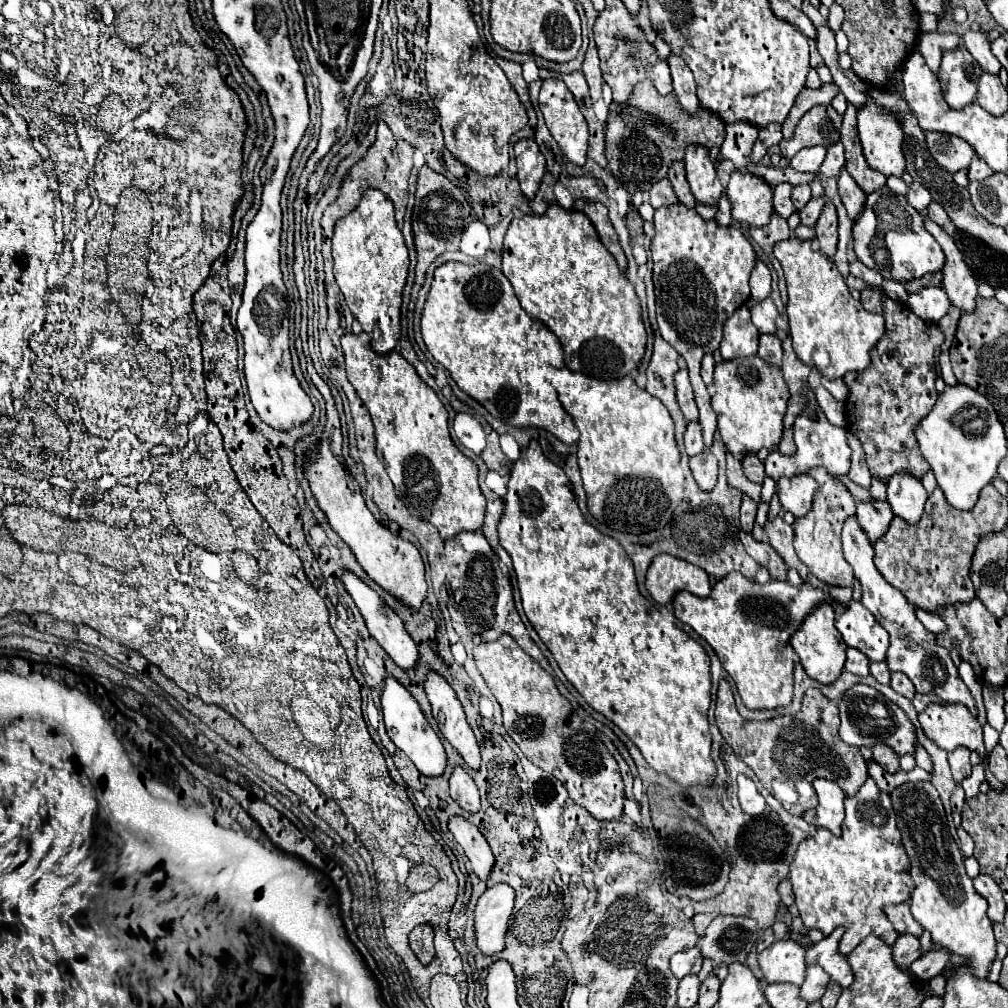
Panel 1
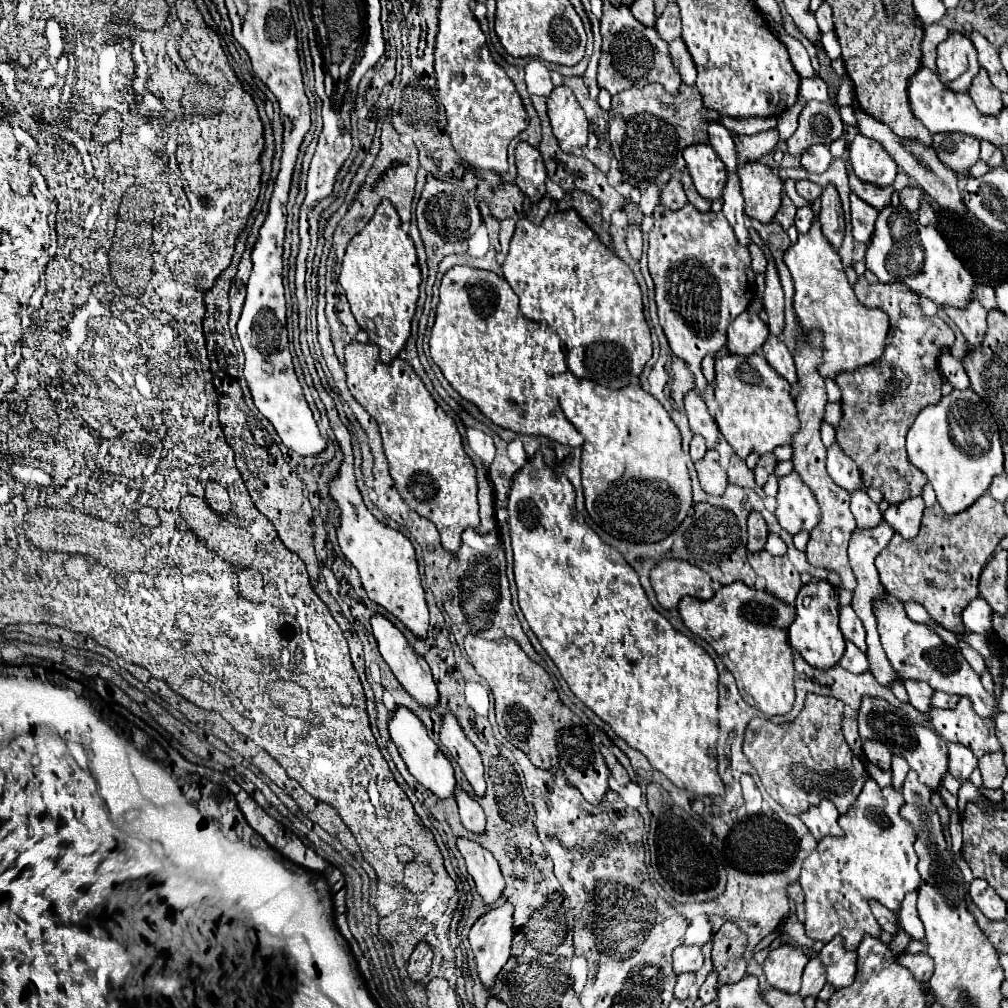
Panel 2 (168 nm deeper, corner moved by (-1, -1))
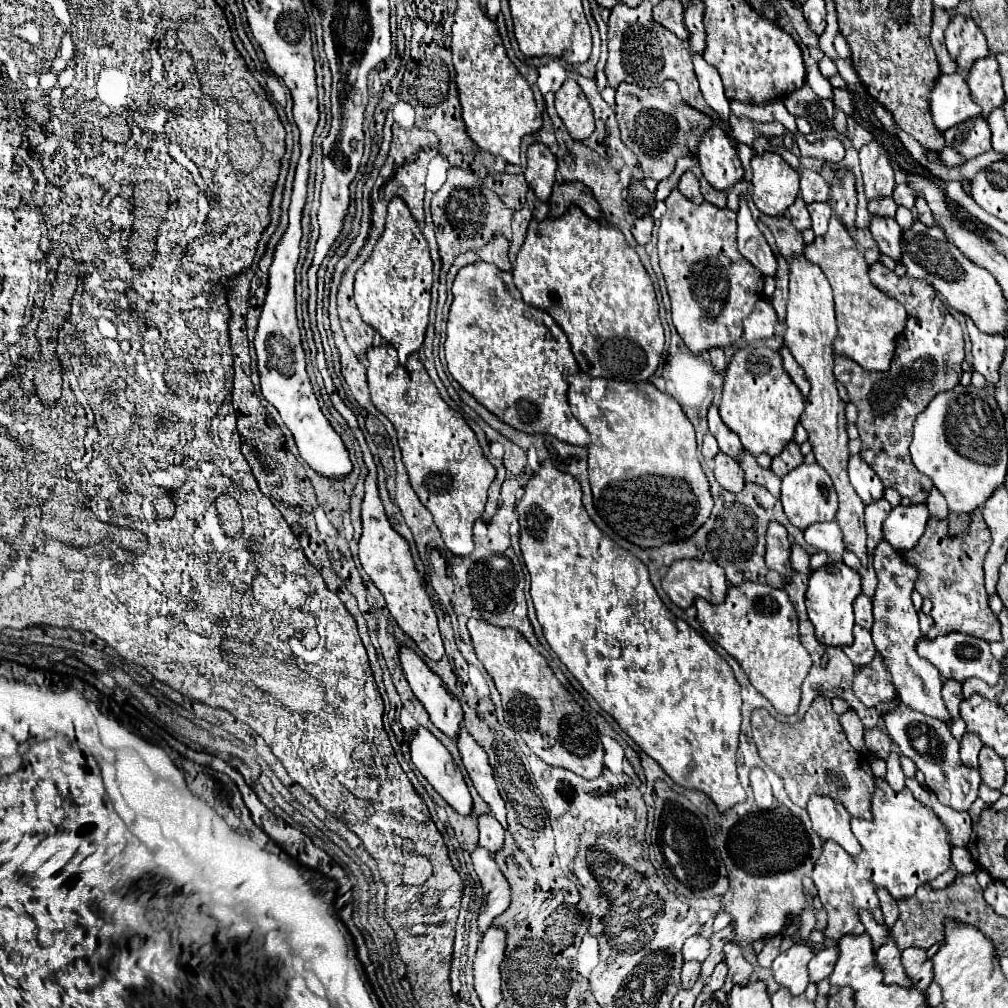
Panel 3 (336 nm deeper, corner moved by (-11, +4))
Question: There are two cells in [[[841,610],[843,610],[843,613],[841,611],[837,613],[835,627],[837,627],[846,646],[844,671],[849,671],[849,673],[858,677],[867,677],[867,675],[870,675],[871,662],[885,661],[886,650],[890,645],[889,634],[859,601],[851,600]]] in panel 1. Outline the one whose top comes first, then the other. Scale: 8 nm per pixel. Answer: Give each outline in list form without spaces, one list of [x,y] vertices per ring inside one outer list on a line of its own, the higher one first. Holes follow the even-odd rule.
[[[851,600],[836,616],[835,627],[846,648],[857,649],[869,662],[885,661],[889,634],[859,601]]]
[[[846,648],[844,671],[849,671],[849,673],[858,677],[867,677],[867,675],[870,675],[870,663],[869,659],[863,653],[858,652],[857,649]]]

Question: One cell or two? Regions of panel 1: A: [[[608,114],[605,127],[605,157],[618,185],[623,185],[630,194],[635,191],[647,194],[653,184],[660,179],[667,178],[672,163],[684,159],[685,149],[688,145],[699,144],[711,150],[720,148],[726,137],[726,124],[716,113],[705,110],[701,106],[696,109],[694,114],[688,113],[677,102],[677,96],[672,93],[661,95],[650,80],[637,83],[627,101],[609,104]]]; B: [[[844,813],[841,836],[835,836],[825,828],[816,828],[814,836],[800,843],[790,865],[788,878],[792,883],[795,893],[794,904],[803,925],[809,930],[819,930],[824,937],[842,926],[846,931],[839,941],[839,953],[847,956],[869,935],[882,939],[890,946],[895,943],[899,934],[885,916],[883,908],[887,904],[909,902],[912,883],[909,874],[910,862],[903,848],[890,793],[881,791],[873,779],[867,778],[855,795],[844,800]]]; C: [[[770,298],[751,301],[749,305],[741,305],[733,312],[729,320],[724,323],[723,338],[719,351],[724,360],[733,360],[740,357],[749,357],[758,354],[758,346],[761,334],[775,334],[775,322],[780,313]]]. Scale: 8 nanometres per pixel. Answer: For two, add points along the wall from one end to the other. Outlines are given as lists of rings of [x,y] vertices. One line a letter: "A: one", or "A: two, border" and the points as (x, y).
A: one
B: one
C: two, border (748, 305), (747, 308), (751, 321), (761, 333)

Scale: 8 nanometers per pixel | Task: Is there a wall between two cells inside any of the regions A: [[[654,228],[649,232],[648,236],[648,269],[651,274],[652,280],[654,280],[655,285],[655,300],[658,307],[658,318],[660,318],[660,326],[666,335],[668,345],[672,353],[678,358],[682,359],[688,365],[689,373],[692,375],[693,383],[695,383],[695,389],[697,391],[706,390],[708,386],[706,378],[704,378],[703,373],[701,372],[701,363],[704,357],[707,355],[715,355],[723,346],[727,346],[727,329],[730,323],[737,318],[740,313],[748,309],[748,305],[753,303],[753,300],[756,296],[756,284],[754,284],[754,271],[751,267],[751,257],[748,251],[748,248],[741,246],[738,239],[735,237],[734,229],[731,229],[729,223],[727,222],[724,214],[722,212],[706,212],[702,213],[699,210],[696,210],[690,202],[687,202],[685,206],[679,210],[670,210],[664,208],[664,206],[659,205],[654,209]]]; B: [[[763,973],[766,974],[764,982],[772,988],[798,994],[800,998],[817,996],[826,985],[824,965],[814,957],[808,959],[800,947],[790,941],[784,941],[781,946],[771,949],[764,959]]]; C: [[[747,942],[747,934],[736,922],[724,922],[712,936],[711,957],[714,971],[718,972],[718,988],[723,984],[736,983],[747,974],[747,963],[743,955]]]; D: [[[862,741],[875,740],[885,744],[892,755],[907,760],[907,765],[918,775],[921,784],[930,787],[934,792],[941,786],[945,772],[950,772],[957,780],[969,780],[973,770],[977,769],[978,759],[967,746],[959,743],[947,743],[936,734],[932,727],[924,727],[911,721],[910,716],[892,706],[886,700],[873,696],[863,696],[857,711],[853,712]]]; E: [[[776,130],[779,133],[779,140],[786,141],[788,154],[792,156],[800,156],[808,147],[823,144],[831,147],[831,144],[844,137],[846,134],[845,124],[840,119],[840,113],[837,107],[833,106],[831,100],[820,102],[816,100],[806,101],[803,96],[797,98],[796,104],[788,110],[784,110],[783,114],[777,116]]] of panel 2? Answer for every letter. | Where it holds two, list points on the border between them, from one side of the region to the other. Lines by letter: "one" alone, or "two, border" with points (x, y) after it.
A: one
B: two, border (809, 960), (803, 968), (797, 993)
C: one
D: two, border (947, 743), (947, 757), (947, 770)
E: two, border (806, 101), (798, 116), (796, 129), (787, 141)

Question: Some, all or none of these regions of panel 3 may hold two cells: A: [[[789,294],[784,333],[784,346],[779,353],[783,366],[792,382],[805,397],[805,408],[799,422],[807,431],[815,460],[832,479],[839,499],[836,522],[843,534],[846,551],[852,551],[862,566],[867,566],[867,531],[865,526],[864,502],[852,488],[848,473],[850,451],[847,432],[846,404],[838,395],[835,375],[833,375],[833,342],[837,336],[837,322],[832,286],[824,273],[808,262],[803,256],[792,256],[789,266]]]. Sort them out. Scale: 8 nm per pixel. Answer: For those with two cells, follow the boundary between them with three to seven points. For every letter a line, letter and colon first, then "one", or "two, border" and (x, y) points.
A: two, border (785, 345), (804, 371), (810, 385), (807, 398)

